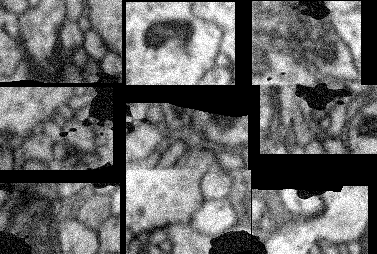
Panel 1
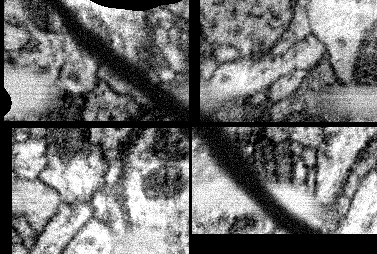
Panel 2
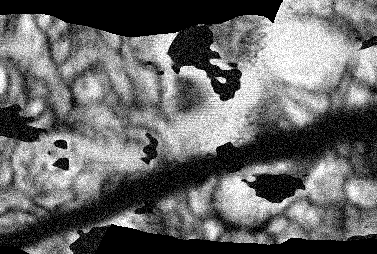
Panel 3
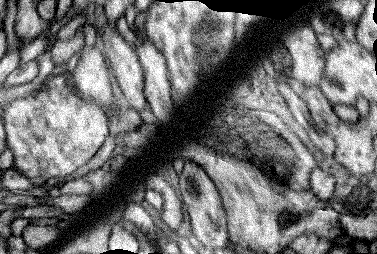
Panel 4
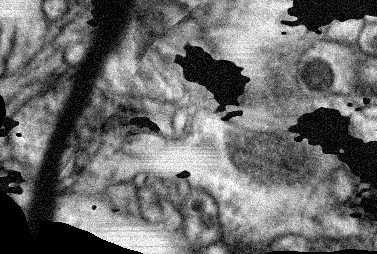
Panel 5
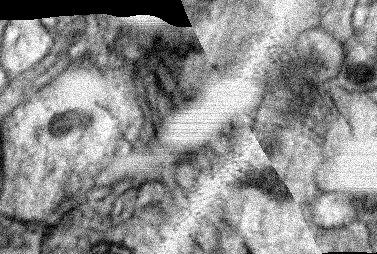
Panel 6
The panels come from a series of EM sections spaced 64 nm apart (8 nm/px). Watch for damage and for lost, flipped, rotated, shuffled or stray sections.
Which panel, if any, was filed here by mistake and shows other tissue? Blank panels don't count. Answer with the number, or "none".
2

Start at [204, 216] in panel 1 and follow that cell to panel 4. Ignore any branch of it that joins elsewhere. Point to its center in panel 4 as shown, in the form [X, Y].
[358, 226]

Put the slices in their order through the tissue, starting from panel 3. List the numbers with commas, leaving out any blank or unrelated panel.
3, 4, 5, 6, 1

